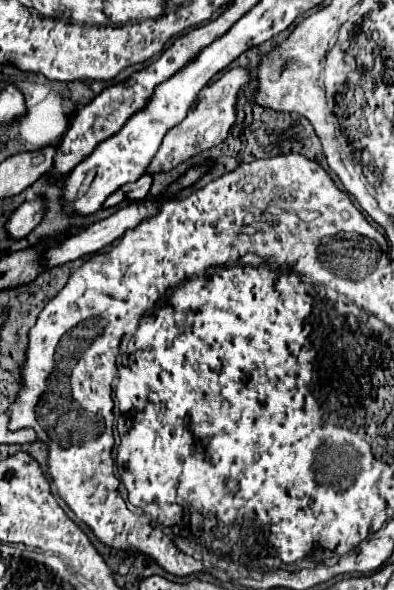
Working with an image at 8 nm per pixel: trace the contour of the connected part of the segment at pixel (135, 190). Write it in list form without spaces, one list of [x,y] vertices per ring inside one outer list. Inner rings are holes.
[[[143,174],[137,182],[133,184],[127,184],[127,186],[121,186],[107,202],[103,208],[109,208],[109,206],[117,206],[119,202],[123,200],[139,200],[139,198],[145,198],[149,194],[149,188],[151,188],[151,174]]]

